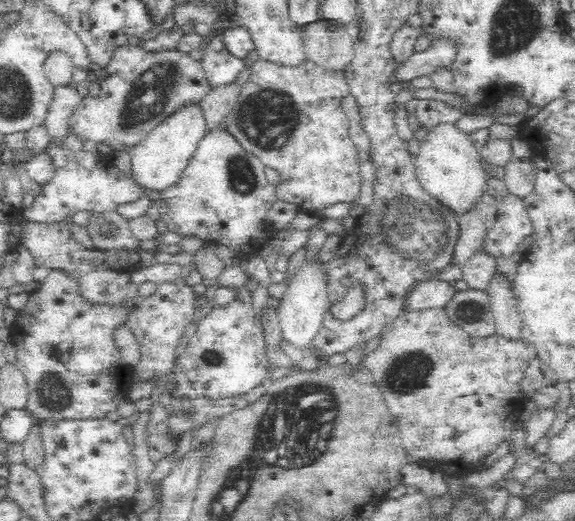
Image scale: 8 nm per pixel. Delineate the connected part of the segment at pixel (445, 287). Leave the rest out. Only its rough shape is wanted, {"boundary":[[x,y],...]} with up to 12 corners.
{"boundary":[[453,282],[419,284],[406,310],[444,309]]}

